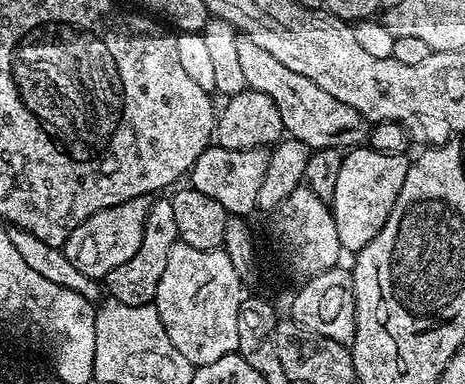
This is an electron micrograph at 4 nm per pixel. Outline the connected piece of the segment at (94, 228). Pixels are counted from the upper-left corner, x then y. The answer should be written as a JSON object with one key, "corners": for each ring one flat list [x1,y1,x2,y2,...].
{"corners":[[138,197,89,215,89,219,74,229,61,247,69,263,73,263,81,275,106,279,113,267,121,267,121,263,133,259,137,247,141,247,141,231,145,231,145,215,150,206,147,197]]}

